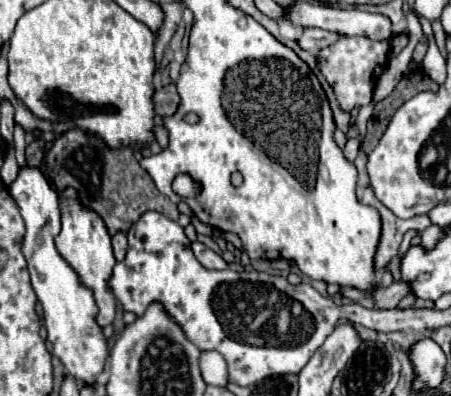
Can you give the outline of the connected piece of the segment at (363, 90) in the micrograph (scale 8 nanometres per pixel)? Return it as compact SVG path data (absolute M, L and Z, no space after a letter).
M344 36L336 44L322 48L318 52L318 68L332 84L342 110L350 112L354 106L366 106L372 100L374 84L388 64L388 52L390 52L388 42L374 42L364 36L354 36L354 38Z

